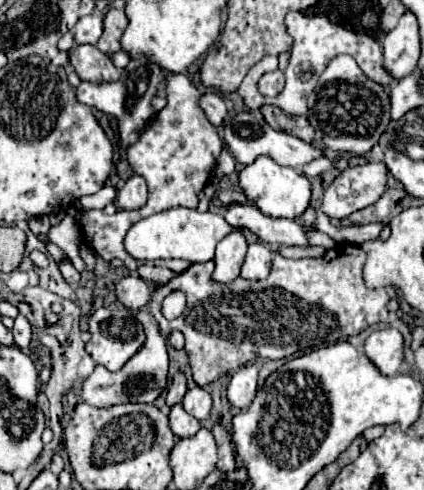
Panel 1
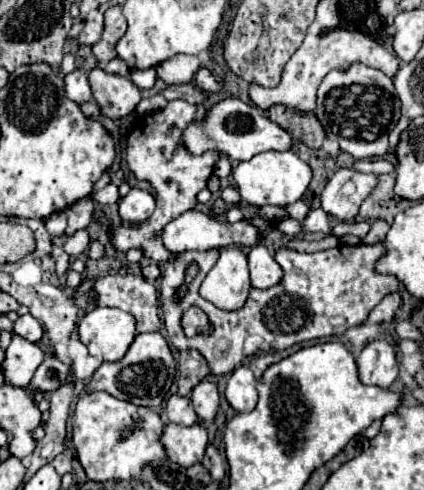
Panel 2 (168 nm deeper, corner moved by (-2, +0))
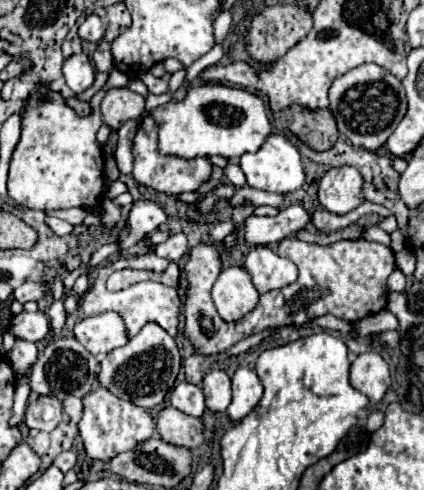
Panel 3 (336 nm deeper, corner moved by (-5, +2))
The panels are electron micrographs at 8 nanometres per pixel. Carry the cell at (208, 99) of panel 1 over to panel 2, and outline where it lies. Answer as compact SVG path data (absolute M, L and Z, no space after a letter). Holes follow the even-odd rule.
M187 83L187 85L169 85L161 91L161 95L169 101L171 99L185 99L185 101L195 103L195 105L201 105L207 99L207 95L199 87L193 87L191 83Z

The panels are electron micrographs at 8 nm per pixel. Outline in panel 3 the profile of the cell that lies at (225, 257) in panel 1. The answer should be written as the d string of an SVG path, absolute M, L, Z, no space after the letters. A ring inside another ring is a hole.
M228 267L216 279L212 299L218 315L230 323L242 319L256 307L258 291L242 267Z

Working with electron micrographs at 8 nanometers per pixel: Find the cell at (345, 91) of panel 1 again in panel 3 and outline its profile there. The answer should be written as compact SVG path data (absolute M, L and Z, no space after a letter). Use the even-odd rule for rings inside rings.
M366 63L348 71L332 83L330 111L336 117L338 131L346 135L352 145L376 151L386 143L386 139L394 133L402 117L406 115L406 93L402 81L396 79L388 69L376 63Z

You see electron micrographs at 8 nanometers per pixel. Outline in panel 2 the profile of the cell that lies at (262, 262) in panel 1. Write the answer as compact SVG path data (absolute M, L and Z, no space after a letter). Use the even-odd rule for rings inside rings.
M265 245L251 247L249 255L249 271L251 271L251 285L257 289L269 289L281 281L281 267L269 255Z

